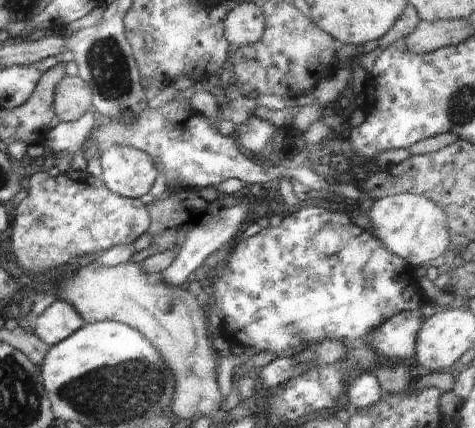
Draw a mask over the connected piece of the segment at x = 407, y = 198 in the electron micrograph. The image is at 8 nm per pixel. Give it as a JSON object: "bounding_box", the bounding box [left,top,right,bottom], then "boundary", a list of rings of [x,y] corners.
{"bounding_box":[366,193,451,267],"boundary":[[[396,193],[387,197],[376,198],[366,214],[372,224],[374,233],[382,244],[396,256],[409,262],[413,267],[432,262],[449,250],[451,232],[447,212],[435,200],[425,196]]]}

